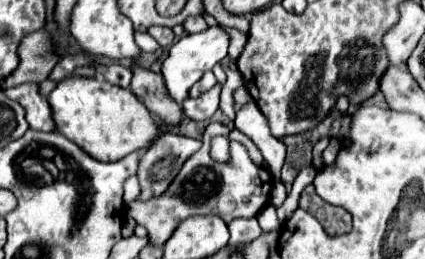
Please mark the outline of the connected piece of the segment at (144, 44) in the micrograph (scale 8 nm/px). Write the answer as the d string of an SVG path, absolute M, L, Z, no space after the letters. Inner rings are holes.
M136 31L134 33L134 39L136 39L136 45L142 49L142 51L148 51L148 53L152 53L152 51L156 51L160 45L148 35L148 33L144 33L144 31Z

